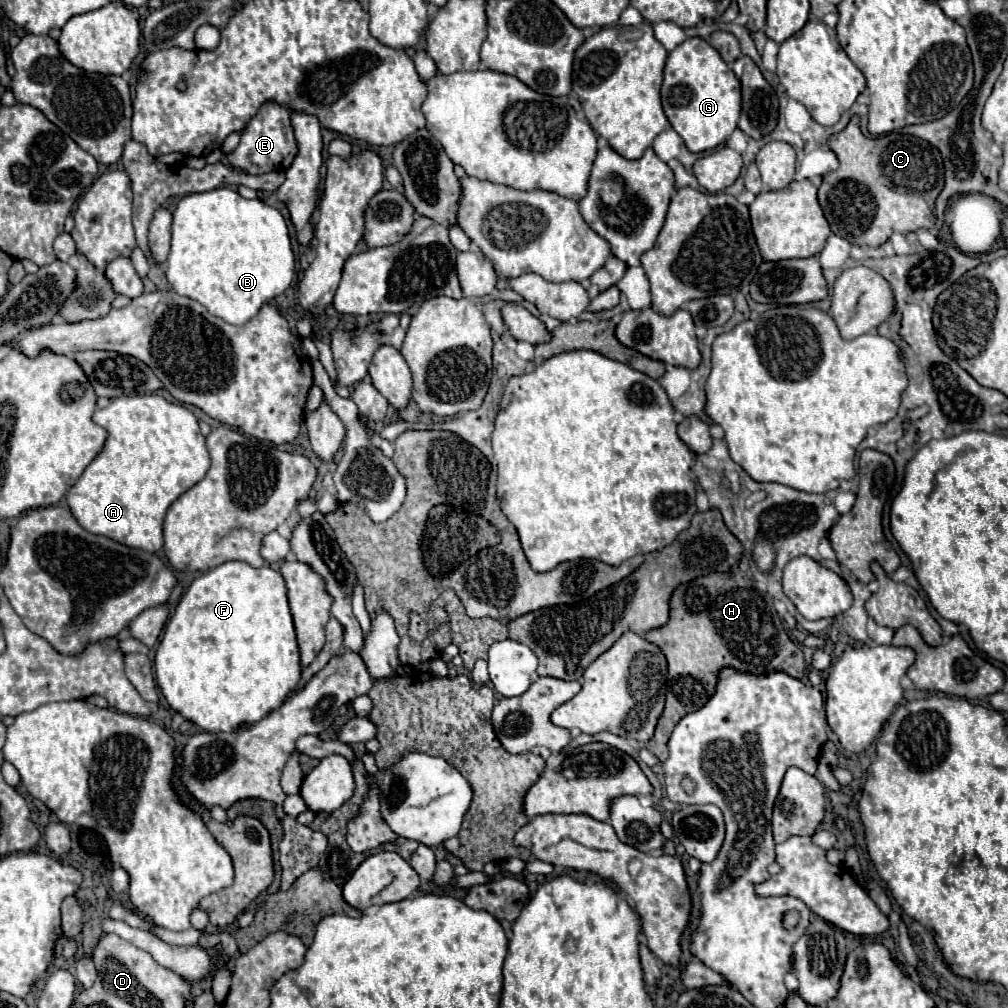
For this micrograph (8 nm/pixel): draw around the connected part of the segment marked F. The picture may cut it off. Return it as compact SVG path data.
M226 561L214 569L208 569L206 573L198 575L188 591L182 595L180 603L176 605L176 611L174 615L170 617L166 629L164 629L164 635L162 635L162 641L156 649L156 659L154 659L154 669L156 669L156 681L160 685L160 691L162 695L166 697L168 705L178 711L180 715L184 715L188 721L196 723L200 729L204 731L212 731L212 733L218 733L218 731L236 731L238 727L242 725L252 725L256 721L260 721L262 717L266 717L270 711L278 709L284 699L288 697L288 691L294 689L300 681L300 675L302 675L302 663L300 663L300 651L298 651L298 641L296 641L296 631L294 631L294 623L292 623L292 615L290 615L290 607L288 607L288 597L286 597L286 583L284 583L284 577L274 571L272 567L264 565L264 567L252 567L244 561Z

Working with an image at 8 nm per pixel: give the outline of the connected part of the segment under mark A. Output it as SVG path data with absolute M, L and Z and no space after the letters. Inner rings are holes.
M122 395L94 413L94 423L108 431L102 453L86 467L80 479L68 491L68 505L78 523L94 533L114 539L128 547L158 553L162 549L162 521L166 509L190 487L204 479L210 457L206 449L206 437L200 433L198 419L192 411L178 403L170 403L160 395Z

